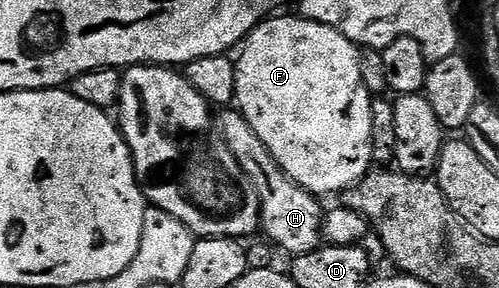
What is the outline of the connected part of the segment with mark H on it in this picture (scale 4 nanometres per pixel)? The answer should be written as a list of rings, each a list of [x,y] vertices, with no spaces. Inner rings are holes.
[[[224,108],[219,111],[218,133],[260,197],[260,224],[263,237],[272,245],[279,246],[288,256],[305,254],[317,249],[322,242],[321,199],[315,194],[309,194],[307,190],[301,190],[291,178],[284,175],[239,109]]]

